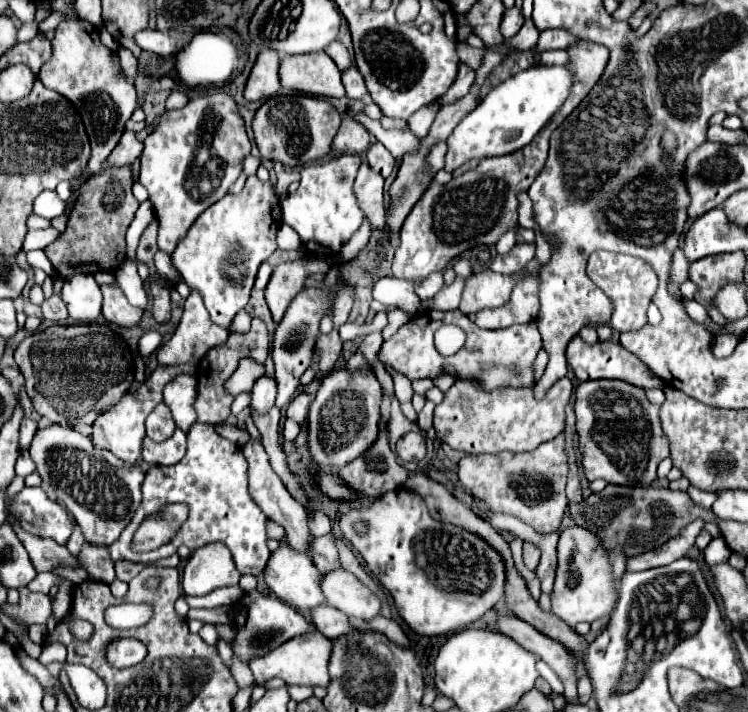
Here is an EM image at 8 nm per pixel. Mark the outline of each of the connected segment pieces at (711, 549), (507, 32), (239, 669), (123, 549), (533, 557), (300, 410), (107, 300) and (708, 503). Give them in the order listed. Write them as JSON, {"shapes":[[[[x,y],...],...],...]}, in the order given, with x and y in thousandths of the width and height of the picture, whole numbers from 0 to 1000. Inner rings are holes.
{"shapes":[[[[964,754],[953,757],[940,777],[943,777],[943,788],[945,788],[948,796],[972,791],[972,785],[975,785],[975,779],[977,779],[977,777],[975,777],[975,768],[972,768],[972,763],[969,763],[969,757],[964,757]]],[[[691,10],[675,13],[672,29],[670,29],[670,46],[680,55],[680,52],[686,52],[686,49],[694,46],[697,35],[699,35],[699,18],[697,18],[697,13],[691,13]]],[[[314,919],[311,920],[310,948],[316,954],[320,968],[329,966],[338,961],[340,951],[332,934],[328,934]]],[[[164,747],[159,757],[150,767],[143,767],[148,779],[148,785],[154,791],[162,785],[172,785],[172,788],[189,788],[189,779],[183,779],[183,774],[175,771],[175,760],[164,760]]],[[[702,760],[699,763],[699,788],[702,788],[705,799],[715,799],[718,791],[721,791],[721,785],[723,785],[723,771],[715,763]]],[[[410,549],[400,552],[384,572],[384,586],[392,588],[394,594],[400,597],[408,597],[410,594],[410,580],[413,580],[413,569],[416,569],[416,555]]],[[[156,397],[135,400],[135,409],[138,409],[138,445],[143,451],[164,459],[178,459],[186,454],[191,437],[170,423],[167,412]]],[[[921,684],[921,698],[929,704],[929,706],[934,706],[934,709],[940,709],[943,713],[951,713],[956,702],[959,701],[959,695],[956,691],[945,691],[937,690],[937,687],[932,687],[932,684]]]]}

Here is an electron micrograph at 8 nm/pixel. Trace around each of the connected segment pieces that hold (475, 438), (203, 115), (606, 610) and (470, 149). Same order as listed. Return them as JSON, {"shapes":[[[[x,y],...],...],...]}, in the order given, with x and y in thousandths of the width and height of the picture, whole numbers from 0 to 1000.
{"shapes":[[[[758,529],[745,535],[726,560],[715,560],[713,544],[667,544],[646,549],[638,532],[611,532],[582,572],[579,600],[592,622],[619,636],[710,633],[753,605],[755,569],[759,569],[763,552],[766,539]]],[[[285,131],[261,136],[245,153],[221,156],[210,181],[194,195],[186,240],[186,257],[199,268],[199,282],[210,299],[213,350],[231,355],[231,347],[258,310],[279,288],[303,274],[303,265],[322,246],[325,223],[333,215],[336,201],[328,170],[309,133]]],[[[763,737],[750,746],[745,763],[745,808],[737,836],[739,861],[769,881],[777,872],[793,875],[803,867],[814,867],[828,844],[828,816],[820,810],[814,777],[809,777],[803,757],[785,740]]],[[[731,91],[707,94],[707,97],[680,108],[678,114],[667,117],[664,122],[659,122],[648,133],[648,139],[600,190],[600,195],[598,195],[600,212],[595,218],[595,237],[598,240],[608,240],[624,223],[646,223],[646,221],[678,218],[678,215],[686,215],[686,212],[707,204],[713,198],[713,192],[729,178],[729,173],[747,156],[750,145],[755,145],[755,139],[763,131],[763,119],[766,119],[766,100],[753,94],[753,91],[750,94],[731,94]]]]}

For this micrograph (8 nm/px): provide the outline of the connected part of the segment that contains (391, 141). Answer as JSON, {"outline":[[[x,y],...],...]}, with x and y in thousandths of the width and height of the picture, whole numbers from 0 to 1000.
{"outline":[[[483,159],[483,162],[475,162],[475,167],[480,167],[483,173],[488,173],[491,184],[493,184],[507,201],[512,201],[512,204],[525,215],[528,223],[536,223],[541,215],[560,209],[563,195],[555,192],[547,181],[541,181],[541,184],[517,184],[517,181],[509,178],[507,170],[493,167],[493,164],[485,162],[485,159]]]}

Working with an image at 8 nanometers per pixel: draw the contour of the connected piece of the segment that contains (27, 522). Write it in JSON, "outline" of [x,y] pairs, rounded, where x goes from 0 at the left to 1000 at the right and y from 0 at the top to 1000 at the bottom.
{"outline":[[[33,684],[23,692],[15,721],[31,743],[52,754],[68,754],[79,765],[87,765],[98,746],[98,735],[87,712],[68,704],[55,684]]]}

